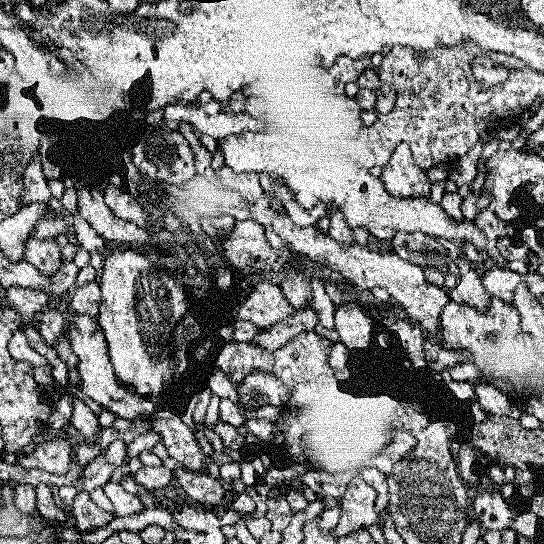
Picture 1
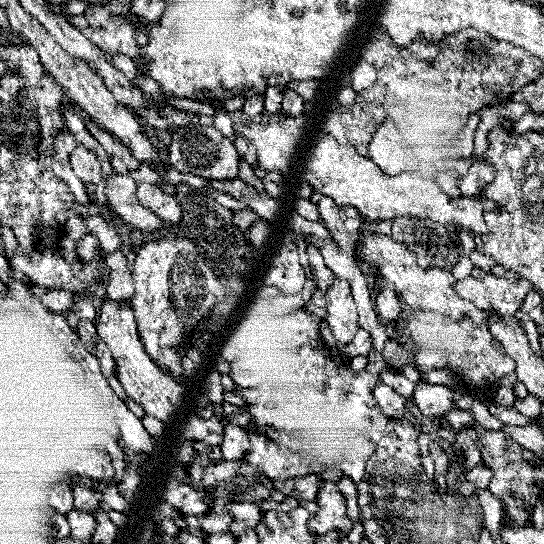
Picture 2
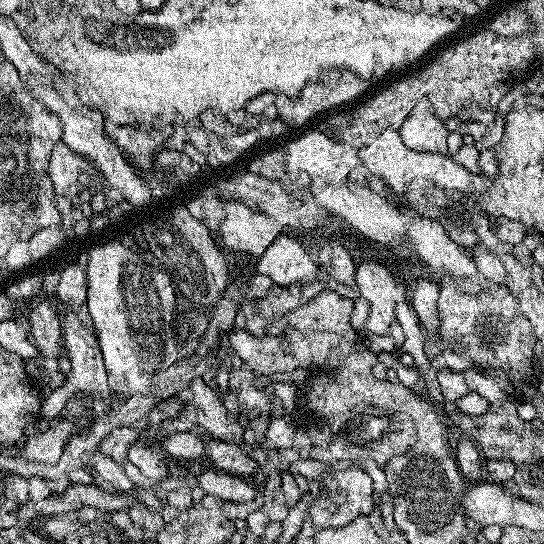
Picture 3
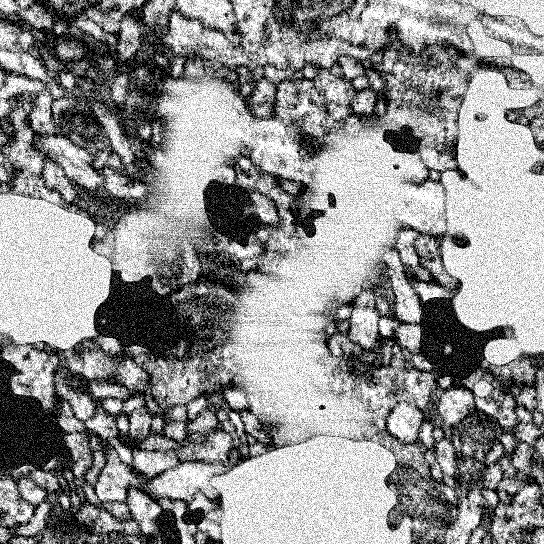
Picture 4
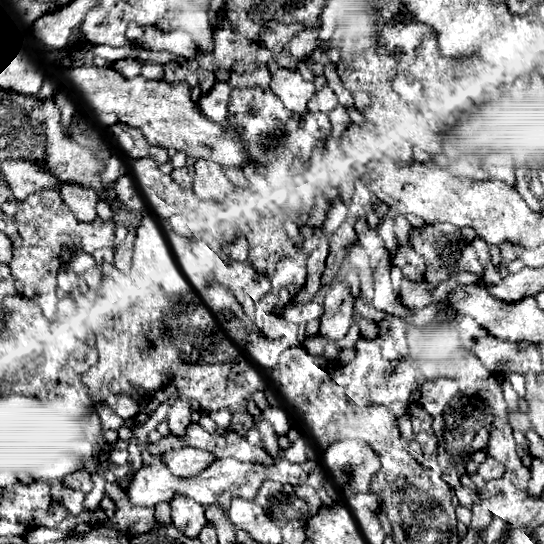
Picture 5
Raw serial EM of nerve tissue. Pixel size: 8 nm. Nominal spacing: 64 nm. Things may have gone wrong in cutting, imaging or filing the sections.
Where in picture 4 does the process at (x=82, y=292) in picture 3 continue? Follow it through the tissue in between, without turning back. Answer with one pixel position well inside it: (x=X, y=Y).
(x=104, y=250)

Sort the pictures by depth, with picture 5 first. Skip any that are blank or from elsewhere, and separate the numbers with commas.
5, 4, 2, 1, 3

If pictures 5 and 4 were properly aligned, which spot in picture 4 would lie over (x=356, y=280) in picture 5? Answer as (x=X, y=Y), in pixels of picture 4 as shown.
(x=378, y=289)

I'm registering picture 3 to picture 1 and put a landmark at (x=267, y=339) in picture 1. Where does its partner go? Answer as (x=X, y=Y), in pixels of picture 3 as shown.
(x=288, y=297)

